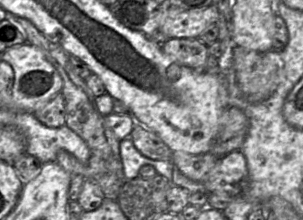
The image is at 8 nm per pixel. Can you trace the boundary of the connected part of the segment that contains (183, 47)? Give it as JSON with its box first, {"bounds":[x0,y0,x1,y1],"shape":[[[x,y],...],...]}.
{"bounds":[163,38,209,71],"shape":[[[169,38],[163,52],[171,59],[197,71],[206,69],[206,61],[209,56],[207,46],[197,38]]]}

